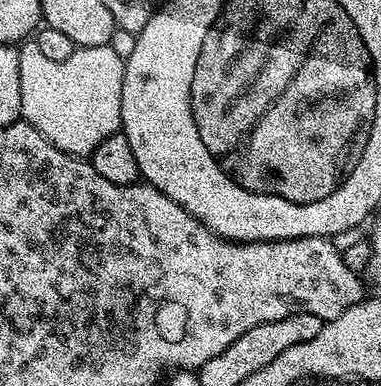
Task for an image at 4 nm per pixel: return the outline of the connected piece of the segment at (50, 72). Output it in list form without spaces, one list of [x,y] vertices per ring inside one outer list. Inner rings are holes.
[[[35,44],[19,47],[20,79],[22,80],[22,118],[34,127],[50,144],[62,152],[77,156],[90,156],[106,136],[121,129],[122,80],[124,79],[124,59],[114,52],[112,45],[77,48],[70,60],[50,60],[38,52]]]

